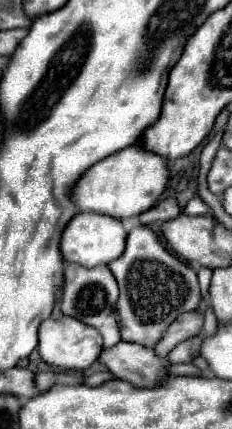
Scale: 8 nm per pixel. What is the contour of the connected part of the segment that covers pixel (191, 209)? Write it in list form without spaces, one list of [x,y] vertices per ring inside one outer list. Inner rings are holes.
[[[194,196],[188,204],[186,204],[186,208],[184,208],[184,212],[188,214],[188,216],[202,216],[202,214],[208,214],[208,204],[204,204],[198,196]]]

